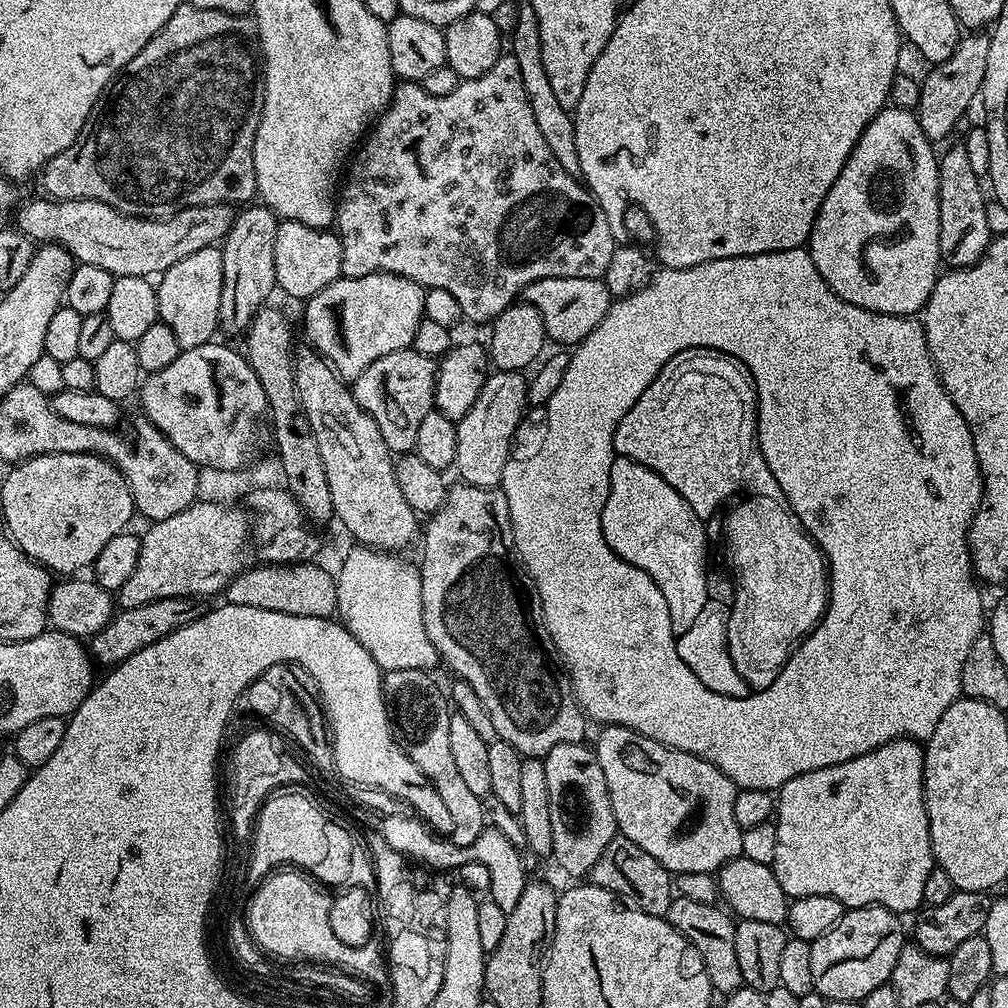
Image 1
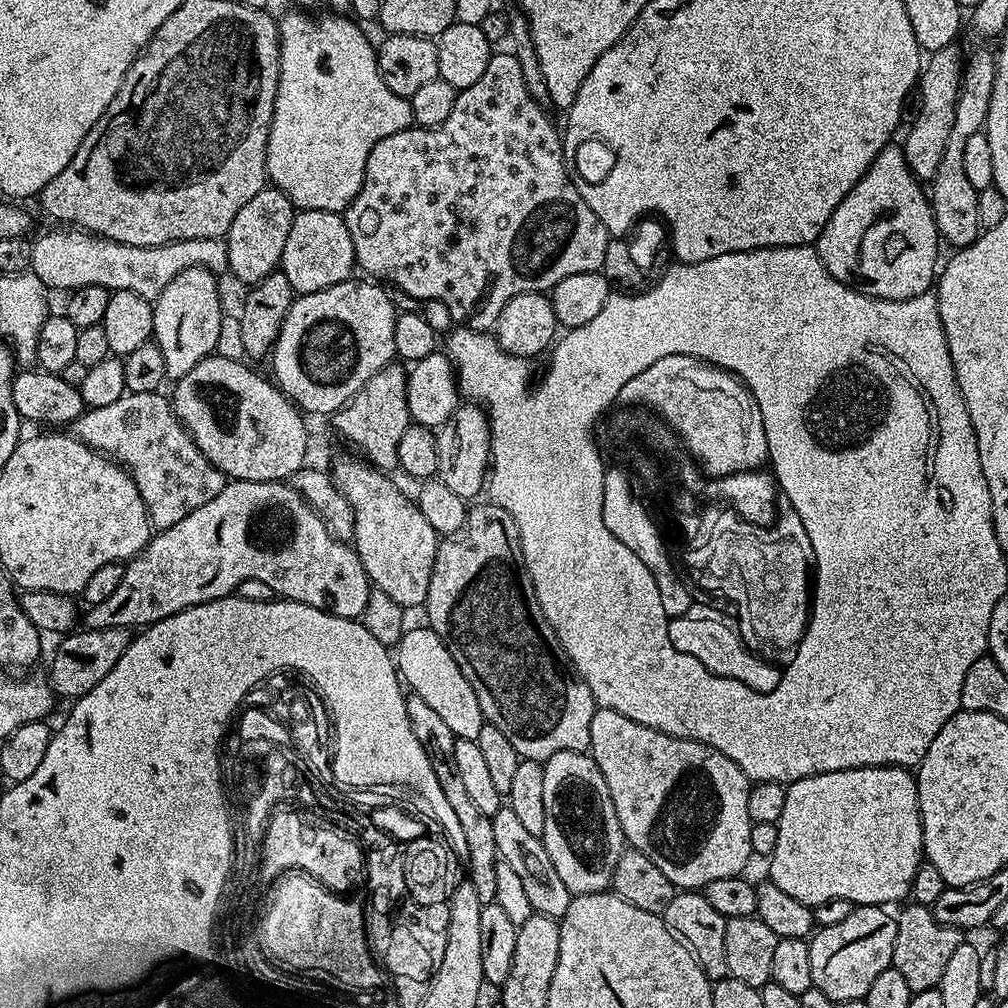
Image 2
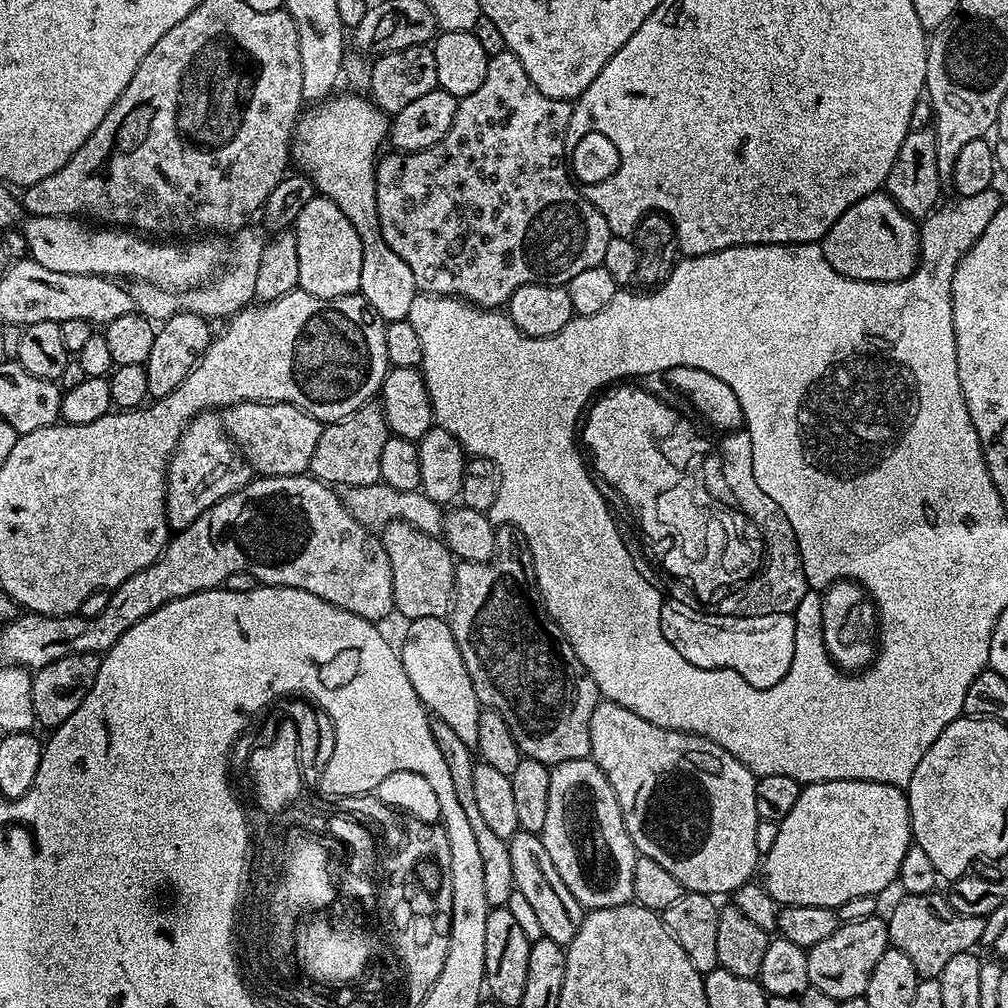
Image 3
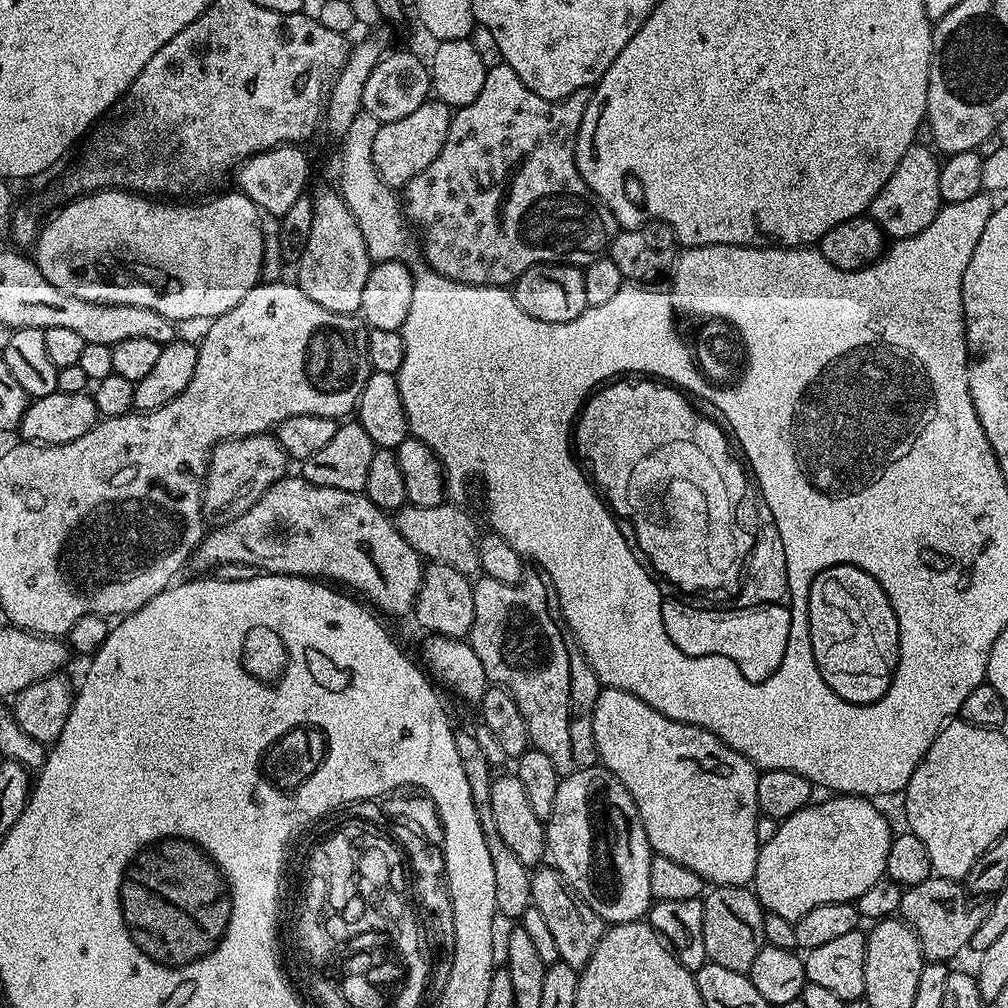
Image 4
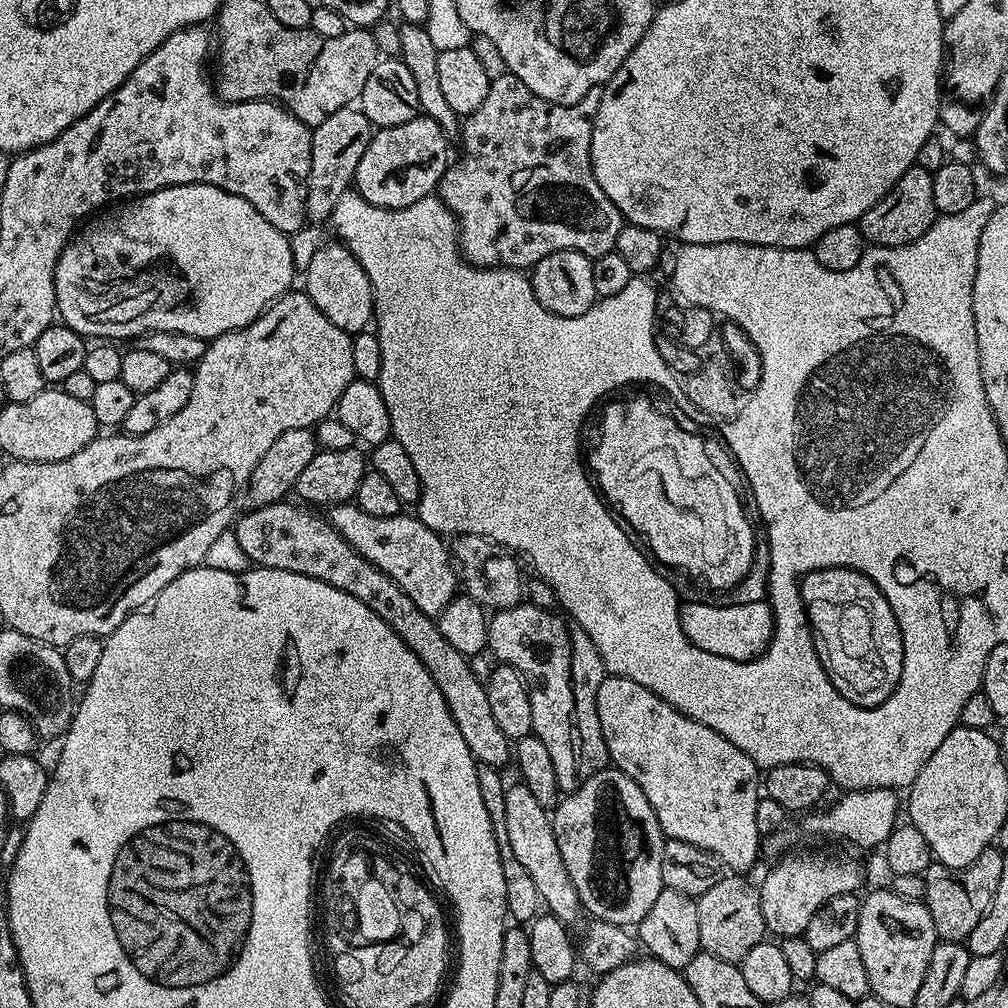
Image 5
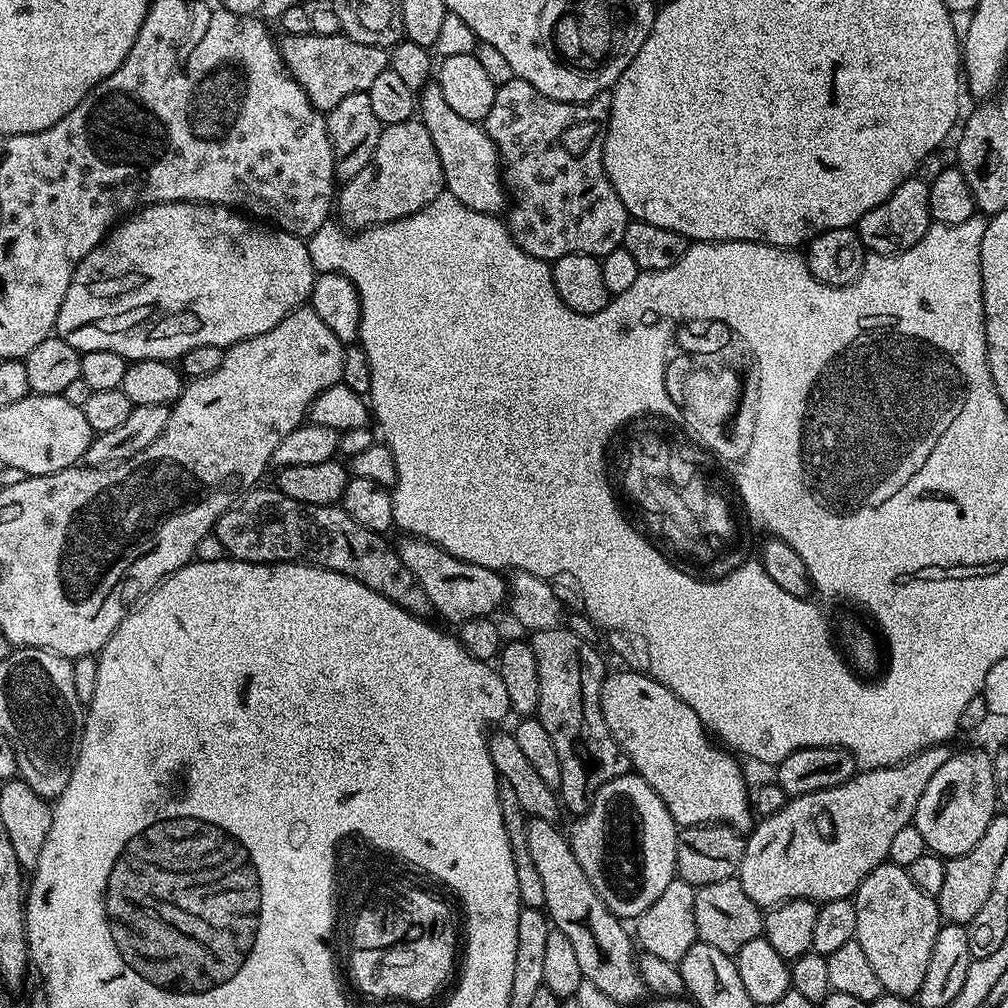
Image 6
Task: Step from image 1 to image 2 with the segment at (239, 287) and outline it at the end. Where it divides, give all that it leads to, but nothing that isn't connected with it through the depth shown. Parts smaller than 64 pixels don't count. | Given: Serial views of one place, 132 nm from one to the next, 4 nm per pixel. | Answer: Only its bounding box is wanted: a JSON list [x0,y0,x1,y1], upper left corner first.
[226,186,297,286]

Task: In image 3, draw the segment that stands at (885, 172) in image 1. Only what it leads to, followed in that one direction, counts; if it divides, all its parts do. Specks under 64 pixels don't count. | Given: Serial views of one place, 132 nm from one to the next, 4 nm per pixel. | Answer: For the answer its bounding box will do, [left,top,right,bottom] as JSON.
[822,191,920,282]

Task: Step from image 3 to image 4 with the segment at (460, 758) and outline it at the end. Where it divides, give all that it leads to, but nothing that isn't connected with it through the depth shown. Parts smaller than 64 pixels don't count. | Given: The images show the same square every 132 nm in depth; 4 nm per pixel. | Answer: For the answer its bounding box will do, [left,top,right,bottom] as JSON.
[456,732,532,921]

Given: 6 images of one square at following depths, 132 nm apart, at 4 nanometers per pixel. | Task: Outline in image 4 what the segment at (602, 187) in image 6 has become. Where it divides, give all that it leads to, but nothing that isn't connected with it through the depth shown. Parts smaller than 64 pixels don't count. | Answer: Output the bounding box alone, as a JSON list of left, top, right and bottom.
[402,63,618,288]

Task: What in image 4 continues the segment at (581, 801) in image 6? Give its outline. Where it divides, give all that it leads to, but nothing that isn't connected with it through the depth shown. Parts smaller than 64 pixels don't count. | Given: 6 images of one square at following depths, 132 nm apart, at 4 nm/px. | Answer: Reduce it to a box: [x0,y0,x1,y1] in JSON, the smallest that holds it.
[466,576,596,774]

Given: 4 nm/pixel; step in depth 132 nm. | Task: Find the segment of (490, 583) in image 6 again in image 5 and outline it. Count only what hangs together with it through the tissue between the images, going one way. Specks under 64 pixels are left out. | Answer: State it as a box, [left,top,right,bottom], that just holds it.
[330,502,458,618]

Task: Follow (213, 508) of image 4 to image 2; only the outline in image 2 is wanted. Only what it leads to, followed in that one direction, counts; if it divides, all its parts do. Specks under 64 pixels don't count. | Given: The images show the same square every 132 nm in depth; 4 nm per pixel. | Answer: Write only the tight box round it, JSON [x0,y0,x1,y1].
[70,391,224,529]

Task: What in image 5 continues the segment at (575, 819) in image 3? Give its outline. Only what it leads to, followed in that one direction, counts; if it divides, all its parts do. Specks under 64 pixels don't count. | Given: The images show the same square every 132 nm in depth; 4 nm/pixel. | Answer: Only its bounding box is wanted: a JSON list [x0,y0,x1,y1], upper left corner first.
[552,766,666,925]

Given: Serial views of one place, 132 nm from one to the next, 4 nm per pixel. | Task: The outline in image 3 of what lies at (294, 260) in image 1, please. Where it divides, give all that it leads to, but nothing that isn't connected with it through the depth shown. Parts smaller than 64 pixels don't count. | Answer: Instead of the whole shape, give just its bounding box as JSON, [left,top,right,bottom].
[294,195,362,300]

